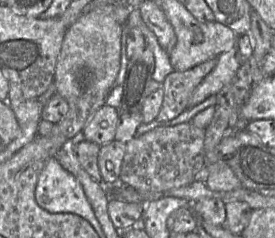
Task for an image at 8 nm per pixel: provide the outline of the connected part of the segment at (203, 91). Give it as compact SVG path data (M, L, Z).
M237 42L217 58L212 71L202 80L193 92L188 108L196 106L210 96L216 95L235 76L240 68L240 55Z

